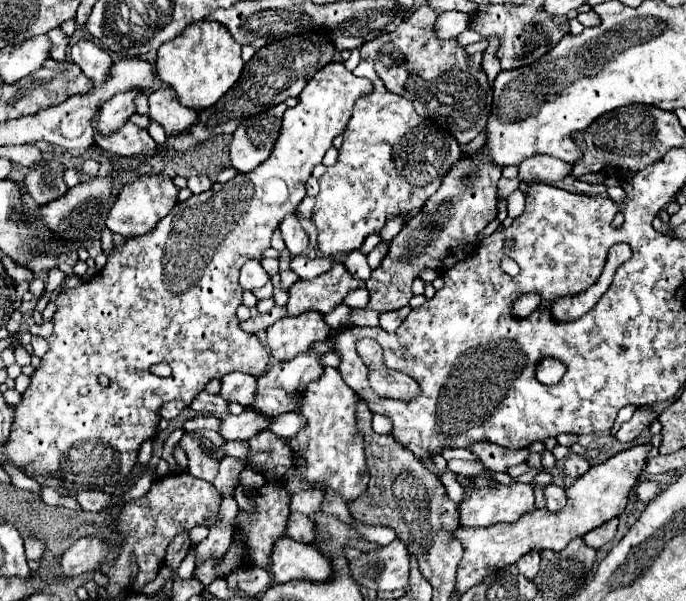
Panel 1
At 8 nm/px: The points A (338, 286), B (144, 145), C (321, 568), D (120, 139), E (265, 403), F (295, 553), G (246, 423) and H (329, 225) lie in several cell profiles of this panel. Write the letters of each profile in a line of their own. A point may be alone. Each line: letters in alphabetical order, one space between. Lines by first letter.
A
B D
C F
E
G
H

